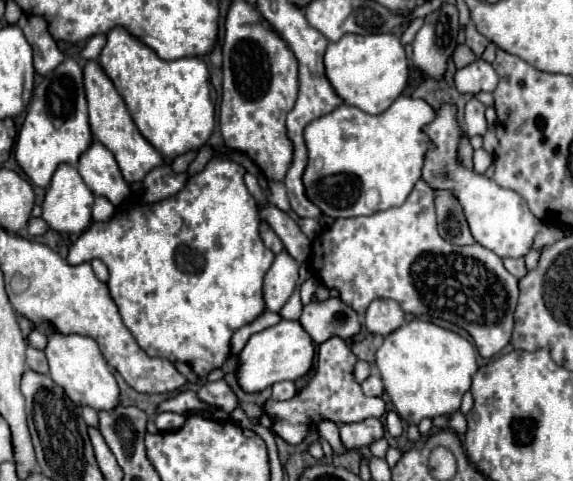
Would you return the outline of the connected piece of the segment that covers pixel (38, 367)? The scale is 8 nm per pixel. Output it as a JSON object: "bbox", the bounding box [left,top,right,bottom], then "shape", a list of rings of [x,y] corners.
{"bbox":[26,347,48,373],"shape":[[[34,347],[26,349],[26,365],[36,373],[48,373],[48,363],[40,349],[34,349]]]}

